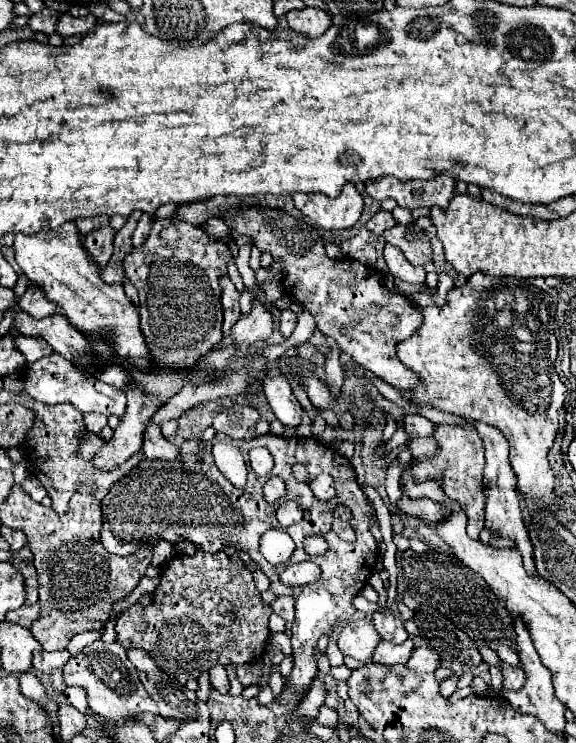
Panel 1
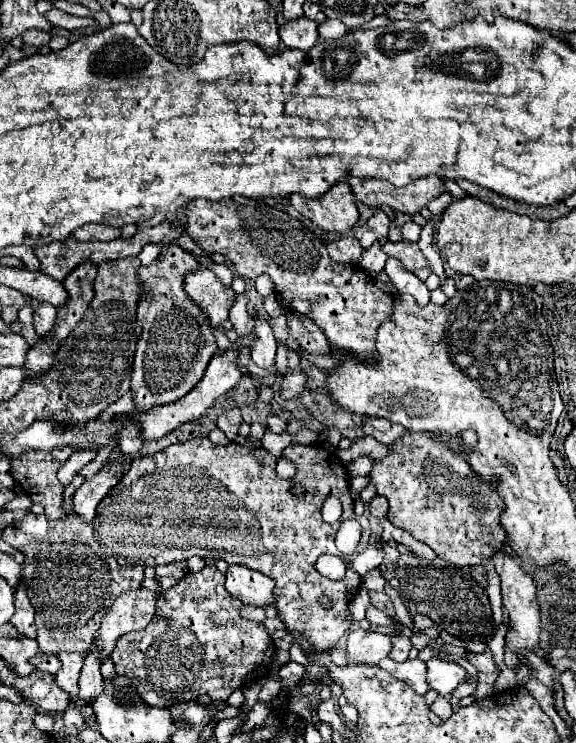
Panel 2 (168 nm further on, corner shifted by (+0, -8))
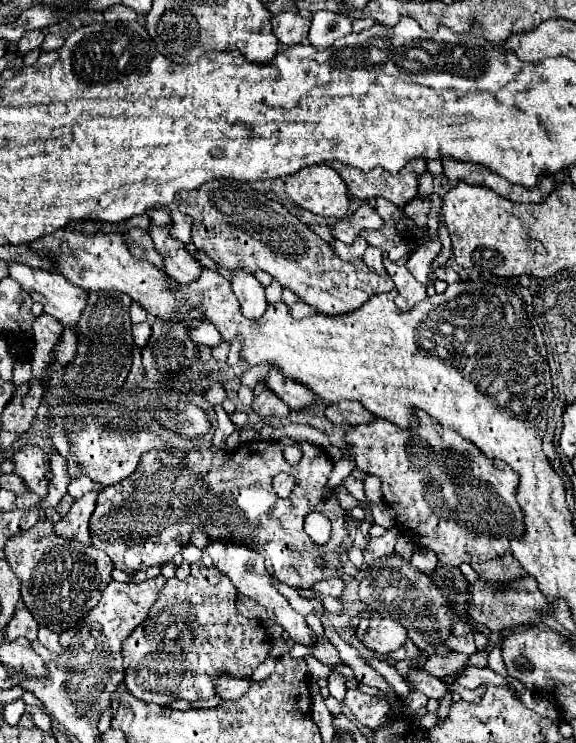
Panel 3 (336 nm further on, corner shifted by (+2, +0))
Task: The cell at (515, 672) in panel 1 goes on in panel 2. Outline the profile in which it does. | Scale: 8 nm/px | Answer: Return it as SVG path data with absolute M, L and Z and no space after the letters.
M487 650L487 652L483 652L483 654L475 654L475 656L473 656L471 652L467 652L467 658L469 658L471 664L477 666L479 672L485 672L485 674L497 674L497 676L499 676L499 666L493 662L491 650Z

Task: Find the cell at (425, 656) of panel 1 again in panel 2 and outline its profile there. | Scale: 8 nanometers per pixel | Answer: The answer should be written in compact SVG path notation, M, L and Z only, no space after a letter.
M431 658L427 662L427 684L439 694L447 696L463 682L471 682L471 676L461 664L441 658Z

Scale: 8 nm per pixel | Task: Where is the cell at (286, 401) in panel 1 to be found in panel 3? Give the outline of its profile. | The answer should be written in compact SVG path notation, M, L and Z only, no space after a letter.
M237 268L233 272L233 292L241 302L241 310L247 318L257 320L265 308L267 308L267 300L265 300L265 288L263 284L249 272L245 272L243 268Z

